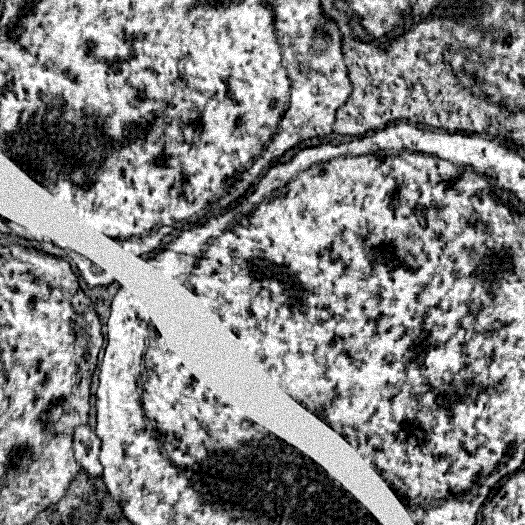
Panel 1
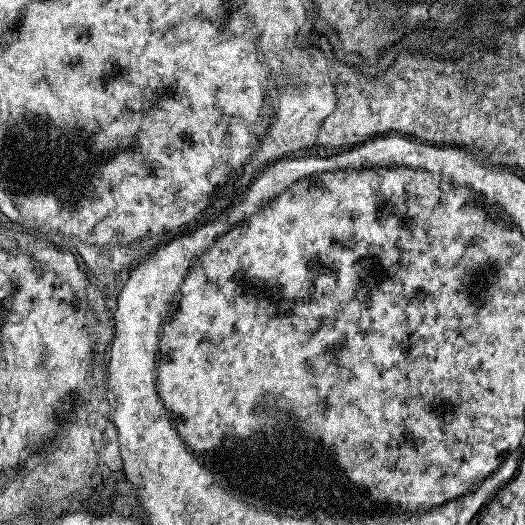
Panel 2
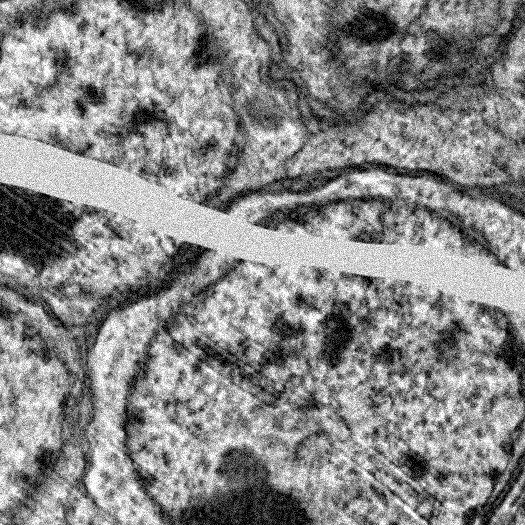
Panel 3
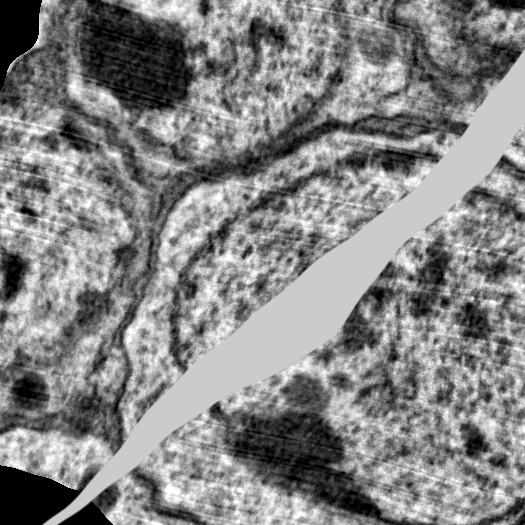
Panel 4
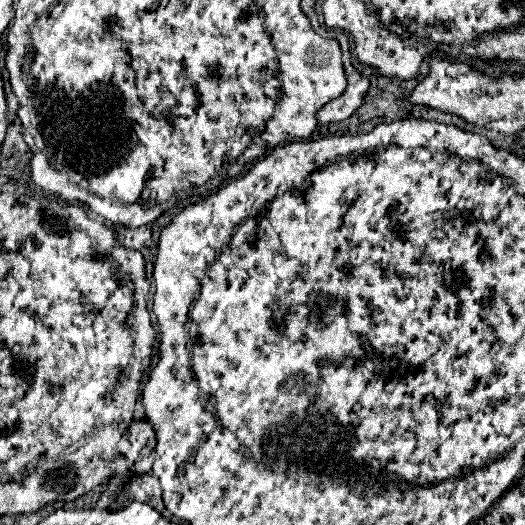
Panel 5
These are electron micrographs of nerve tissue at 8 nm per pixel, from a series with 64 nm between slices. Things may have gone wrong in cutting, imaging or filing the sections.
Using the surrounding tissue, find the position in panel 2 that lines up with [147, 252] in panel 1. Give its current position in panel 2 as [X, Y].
[136, 263]

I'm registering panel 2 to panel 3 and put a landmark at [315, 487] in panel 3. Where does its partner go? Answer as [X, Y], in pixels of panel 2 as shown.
[345, 435]

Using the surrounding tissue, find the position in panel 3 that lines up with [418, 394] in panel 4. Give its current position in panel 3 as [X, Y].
[355, 435]

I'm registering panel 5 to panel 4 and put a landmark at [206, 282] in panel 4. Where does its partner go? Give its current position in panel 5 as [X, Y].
[211, 325]

